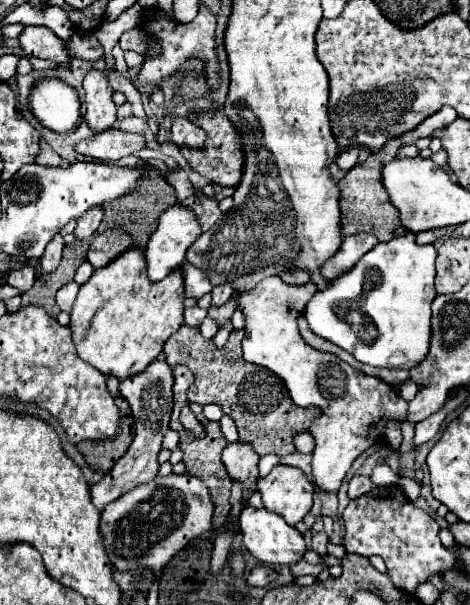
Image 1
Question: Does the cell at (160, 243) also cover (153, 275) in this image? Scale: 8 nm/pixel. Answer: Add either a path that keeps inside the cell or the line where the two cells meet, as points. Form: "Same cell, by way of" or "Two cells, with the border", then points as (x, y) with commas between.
Same cell, by way of (154, 257)

